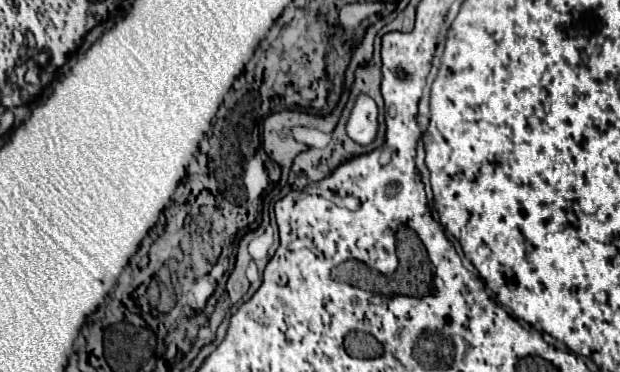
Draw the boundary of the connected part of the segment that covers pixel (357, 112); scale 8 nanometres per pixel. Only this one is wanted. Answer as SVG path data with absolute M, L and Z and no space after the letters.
M364 94L358 96L350 120L346 124L346 130L356 144L368 146L374 142L378 134L378 106L370 96Z

